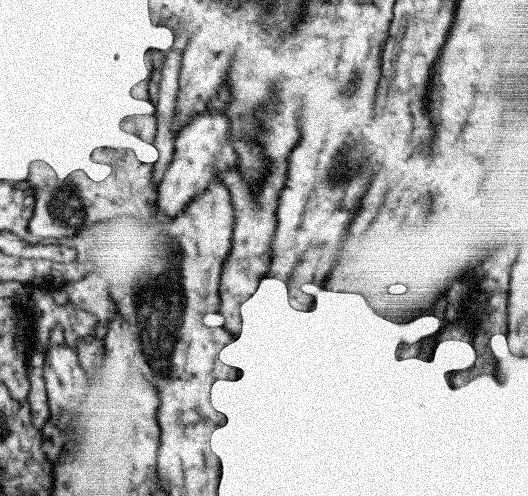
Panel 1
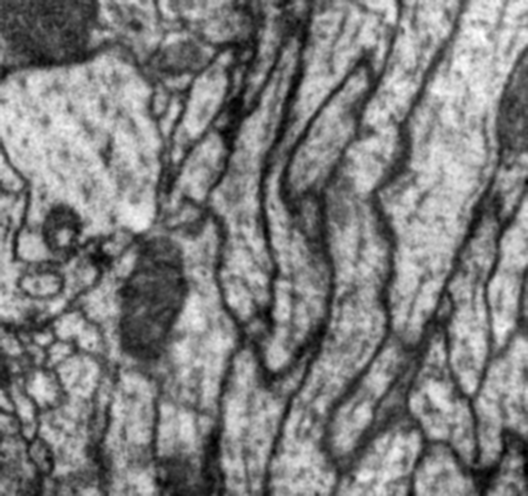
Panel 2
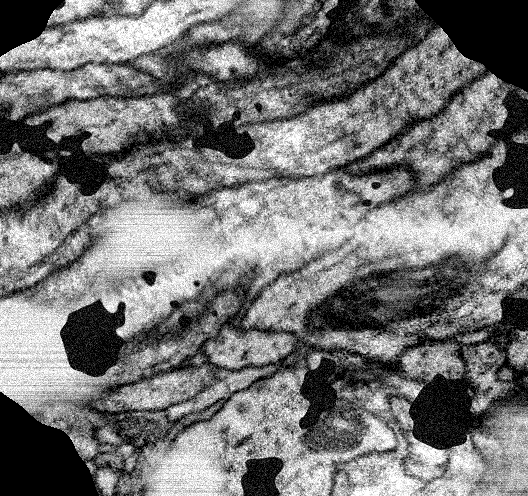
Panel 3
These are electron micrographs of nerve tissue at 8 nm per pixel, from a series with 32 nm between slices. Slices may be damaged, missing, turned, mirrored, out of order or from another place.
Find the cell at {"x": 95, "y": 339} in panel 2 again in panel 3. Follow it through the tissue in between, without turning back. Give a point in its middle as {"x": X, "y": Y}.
{"x": 436, "y": 361}

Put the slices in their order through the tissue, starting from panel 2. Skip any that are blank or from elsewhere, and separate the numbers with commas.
2, 1, 3

